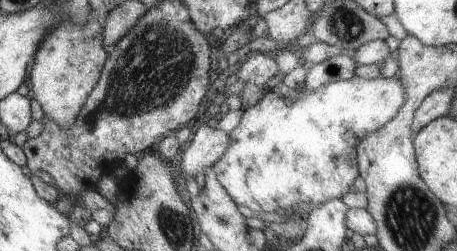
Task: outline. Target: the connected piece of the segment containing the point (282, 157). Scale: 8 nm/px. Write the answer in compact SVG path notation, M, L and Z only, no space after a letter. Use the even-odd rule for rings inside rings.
M355 76L353 80L323 86L317 92L307 90L307 86L303 86L299 92L303 94L297 102L281 98L275 92L269 92L257 106L245 110L243 122L237 126L237 130L229 134L231 148L225 154L225 158L221 158L221 162L215 164L215 172L219 176L219 182L229 192L229 196L241 208L247 206L257 214L289 214L293 210L317 208L331 200L343 200L343 196L349 194L349 188L361 176L359 144L369 134L389 124L407 100L405 86L399 80L399 76L379 76L375 80Z

